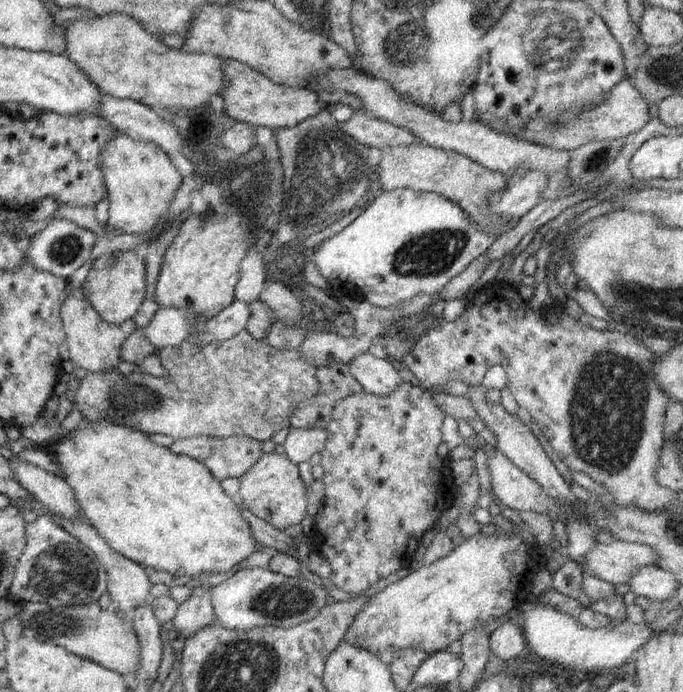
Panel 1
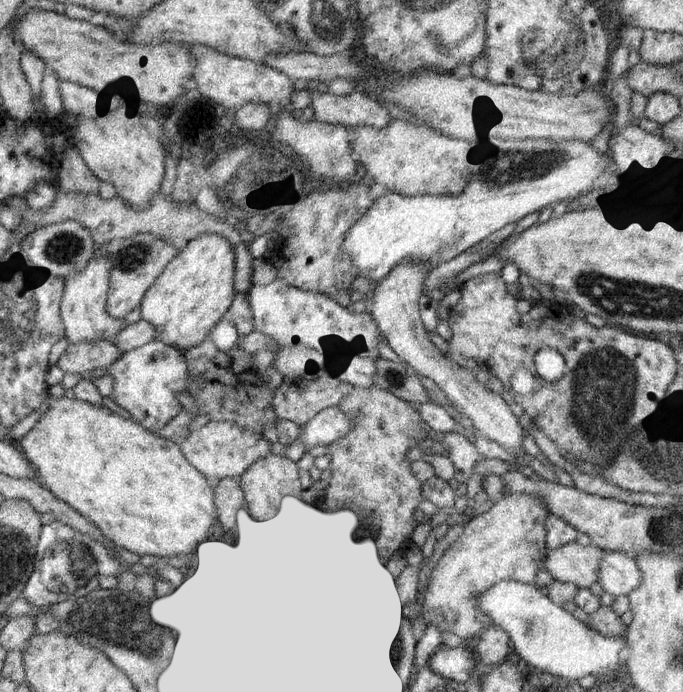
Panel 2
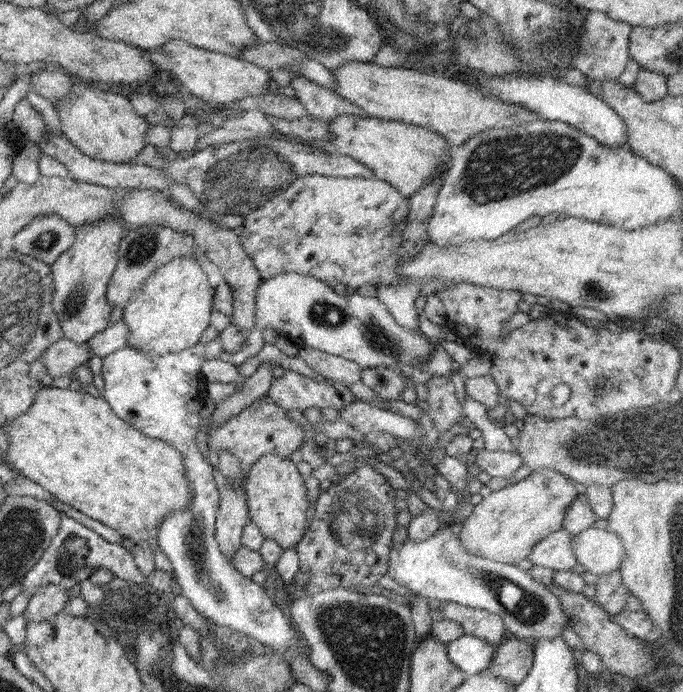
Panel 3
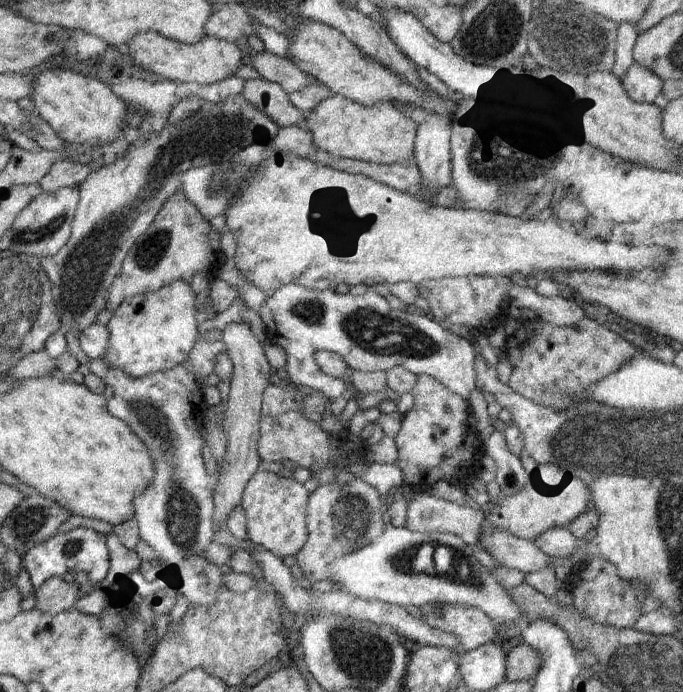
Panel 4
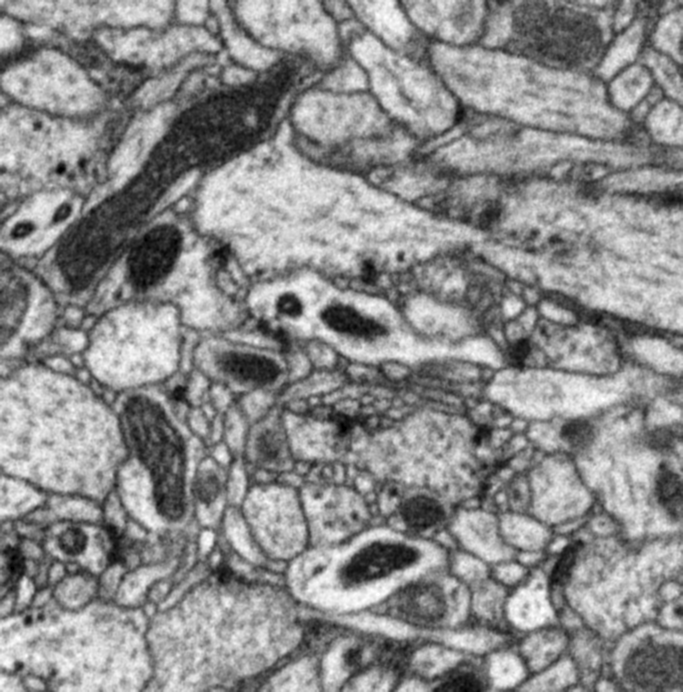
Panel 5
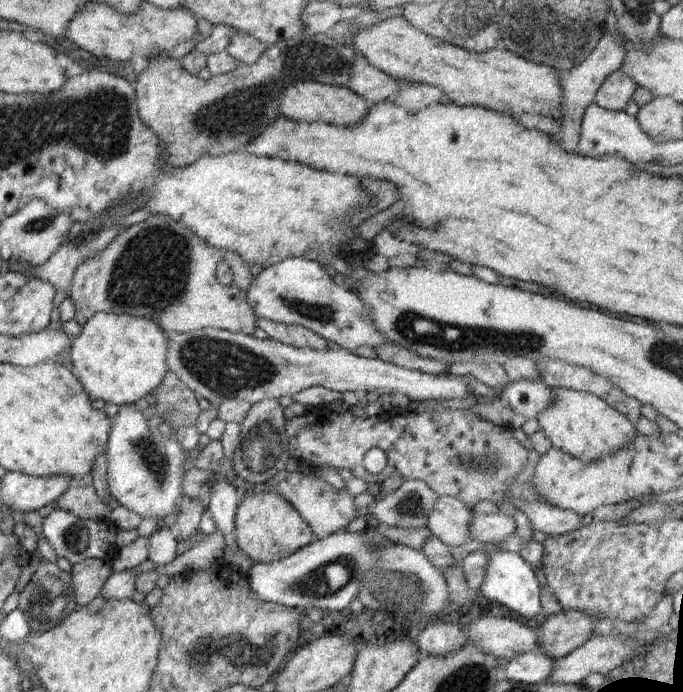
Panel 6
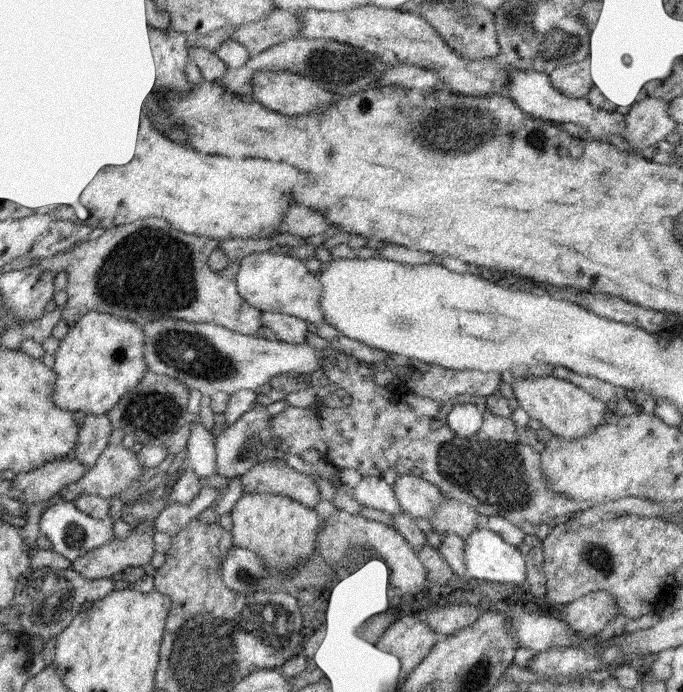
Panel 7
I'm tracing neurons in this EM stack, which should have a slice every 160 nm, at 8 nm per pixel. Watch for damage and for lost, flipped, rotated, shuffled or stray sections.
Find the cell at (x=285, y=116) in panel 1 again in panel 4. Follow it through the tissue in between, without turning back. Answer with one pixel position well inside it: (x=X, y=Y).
(x=211, y=60)

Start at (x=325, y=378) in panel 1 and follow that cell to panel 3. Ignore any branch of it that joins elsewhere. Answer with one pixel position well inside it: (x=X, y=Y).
(x=295, y=391)

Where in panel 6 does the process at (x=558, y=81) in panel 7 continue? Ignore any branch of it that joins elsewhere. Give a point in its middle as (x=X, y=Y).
(x=580, y=84)

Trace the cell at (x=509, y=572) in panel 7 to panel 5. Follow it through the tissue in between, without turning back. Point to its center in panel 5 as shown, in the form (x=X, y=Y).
(x=529, y=608)

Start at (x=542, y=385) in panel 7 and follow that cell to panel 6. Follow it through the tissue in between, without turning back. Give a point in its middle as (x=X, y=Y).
(x=583, y=424)

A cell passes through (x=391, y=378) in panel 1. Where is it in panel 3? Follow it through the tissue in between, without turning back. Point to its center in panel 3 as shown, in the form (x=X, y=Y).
(x=333, y=368)

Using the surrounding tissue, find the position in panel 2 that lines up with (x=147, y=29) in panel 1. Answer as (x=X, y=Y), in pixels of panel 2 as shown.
(x=138, y=23)

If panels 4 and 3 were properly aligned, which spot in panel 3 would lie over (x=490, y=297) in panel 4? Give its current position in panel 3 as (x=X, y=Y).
(x=488, y=302)

